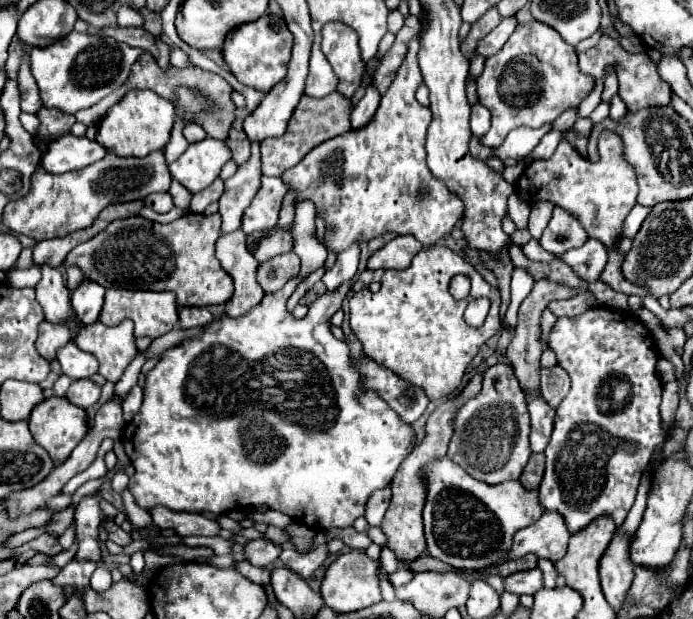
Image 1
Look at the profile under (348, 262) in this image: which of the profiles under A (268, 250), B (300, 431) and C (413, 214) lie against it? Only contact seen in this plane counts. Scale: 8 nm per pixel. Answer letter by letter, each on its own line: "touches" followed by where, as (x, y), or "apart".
A: apart
B: touches (341, 284)
C: touches (347, 247)

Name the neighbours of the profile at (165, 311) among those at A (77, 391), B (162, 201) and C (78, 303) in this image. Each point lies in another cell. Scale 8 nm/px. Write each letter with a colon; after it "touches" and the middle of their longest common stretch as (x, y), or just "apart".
A: apart
B: apart
C: touches (102, 304)

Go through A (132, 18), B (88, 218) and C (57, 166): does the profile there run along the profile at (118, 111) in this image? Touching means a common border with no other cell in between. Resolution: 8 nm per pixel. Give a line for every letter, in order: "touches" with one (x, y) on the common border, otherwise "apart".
A: apart
B: touches (134, 156)
C: touches (101, 144)

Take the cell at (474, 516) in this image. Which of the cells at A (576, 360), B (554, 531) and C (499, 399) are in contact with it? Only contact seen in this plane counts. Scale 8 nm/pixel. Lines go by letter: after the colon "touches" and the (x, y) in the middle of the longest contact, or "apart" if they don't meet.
A: touches (539, 501)
B: touches (517, 531)
C: touches (475, 477)

